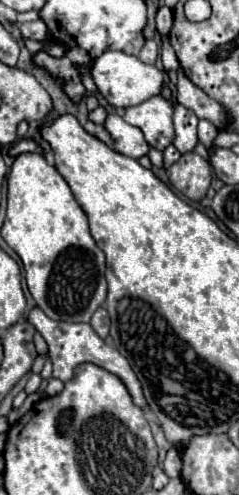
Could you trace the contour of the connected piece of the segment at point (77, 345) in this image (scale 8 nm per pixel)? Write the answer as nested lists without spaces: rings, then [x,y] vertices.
[[[35,307],[35,309],[31,311],[31,315],[29,315],[29,323],[35,325],[35,329],[45,337],[45,341],[47,341],[47,345],[49,345],[49,355],[51,355],[51,361],[53,361],[53,377],[57,377],[57,379],[61,379],[61,381],[69,381],[69,379],[73,377],[73,369],[75,369],[77,365],[81,365],[81,363],[93,363],[93,365],[97,365],[97,367],[101,367],[101,369],[117,375],[117,377],[125,383],[125,387],[127,387],[127,391],[129,391],[129,395],[131,395],[131,399],[133,399],[133,403],[135,403],[137,407],[149,409],[149,407],[147,407],[147,401],[145,401],[145,397],[143,397],[143,391],[141,391],[141,383],[139,383],[137,375],[133,373],[129,361],[127,361],[115,347],[109,347],[109,345],[91,329],[89,323],[53,321],[53,319],[49,319],[49,317],[47,317],[41,309],[37,309],[37,307]]]

